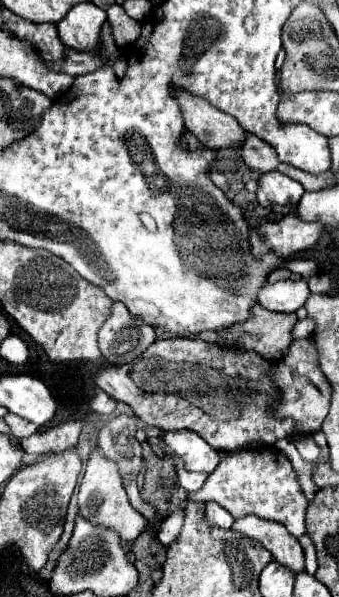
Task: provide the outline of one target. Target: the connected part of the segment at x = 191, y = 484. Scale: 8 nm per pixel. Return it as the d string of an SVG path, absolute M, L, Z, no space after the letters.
M181 461L175 462L177 483L189 492L198 491L208 475L205 473L188 472Z

